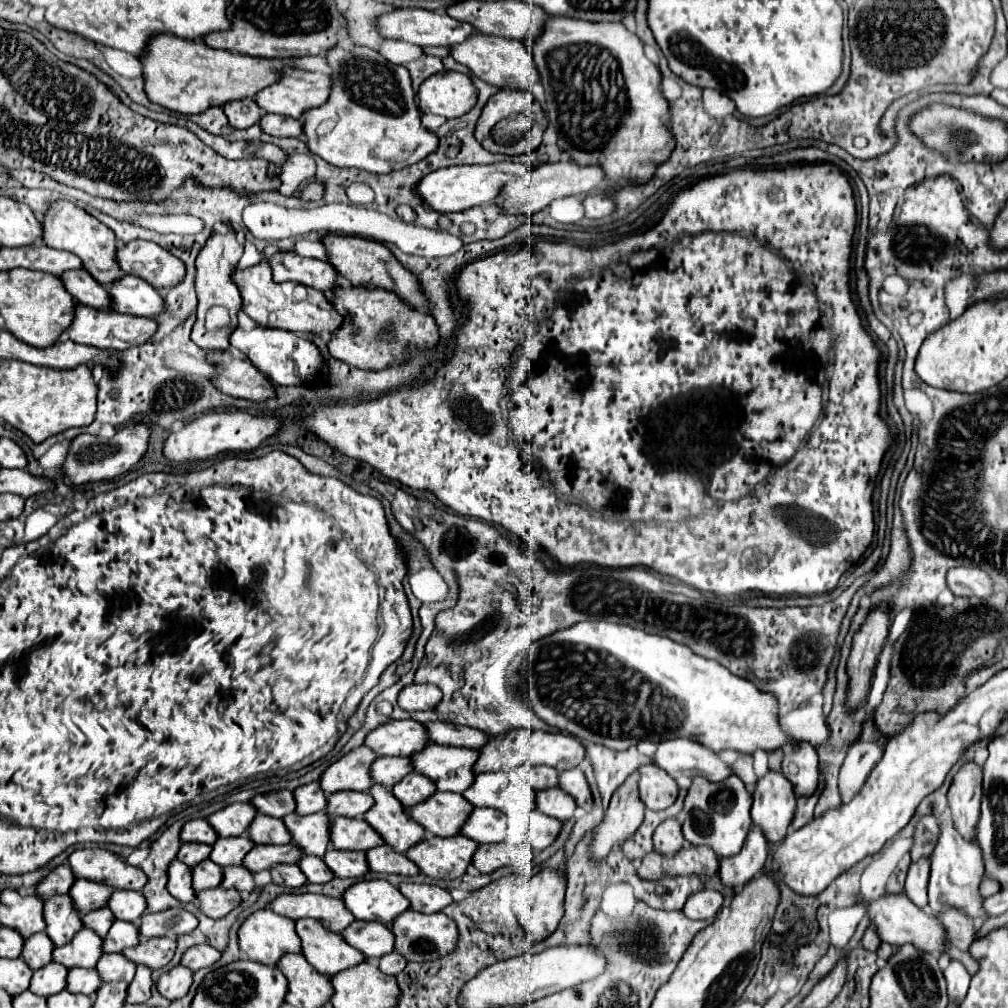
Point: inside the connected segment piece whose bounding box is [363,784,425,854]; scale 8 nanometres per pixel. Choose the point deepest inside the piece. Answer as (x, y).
(387, 817)

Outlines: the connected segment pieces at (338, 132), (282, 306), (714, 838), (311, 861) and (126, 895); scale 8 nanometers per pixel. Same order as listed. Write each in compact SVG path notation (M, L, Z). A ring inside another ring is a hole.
M357 46L351 52L331 48L327 52L327 64L333 70L331 96L327 104L305 112L307 148L313 154L339 168L359 168L373 174L389 174L417 164L437 150L437 134L433 134L421 124L421 110L415 104L415 92L411 88L411 76L407 68L389 64L379 52L365 46Z
M261 260L255 266L249 266L245 270L235 270L233 280L237 280L237 288L243 296L243 310L245 314L255 320L259 326L265 328L279 328L287 332L301 332L305 336L319 336L319 334L333 334L337 328L341 328L341 314L333 308L333 304L327 300L327 296L315 288L297 284L297 282L275 282L273 270L267 260Z
M735 774L721 780L709 782L705 778L693 778L693 784L685 796L685 806L679 816L683 824L683 836L691 844L705 844L715 850L719 858L737 854L743 846L747 830L751 828L751 794L747 792L741 778Z
M303 856L303 860L299 862L299 868L301 872L307 876L309 882L317 882L317 884L323 884L323 882L329 882L333 878L333 872L327 868L327 864L317 858L317 856Z
M115 890L113 896L109 898L107 908L113 912L115 918L133 922L139 920L145 912L145 898L141 892L133 892L133 890Z

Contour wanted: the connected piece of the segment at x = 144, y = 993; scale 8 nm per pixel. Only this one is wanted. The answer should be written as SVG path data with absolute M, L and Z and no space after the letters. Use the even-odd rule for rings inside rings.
M137 966L135 978L131 980L131 984L127 988L127 1002L129 1004L141 1004L141 1002L149 1000L151 988L153 988L151 970L147 966Z

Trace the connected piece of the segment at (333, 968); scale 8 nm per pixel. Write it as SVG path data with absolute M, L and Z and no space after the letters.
M297 920L295 932L301 938L301 954L321 974L333 976L365 960L359 950L351 948L339 934L317 924L317 920Z

